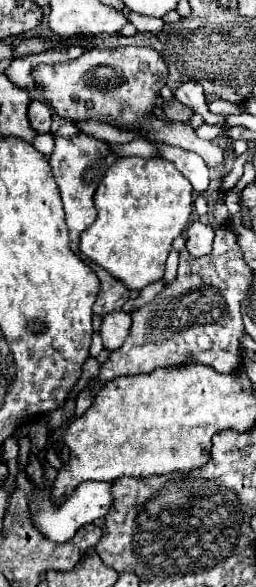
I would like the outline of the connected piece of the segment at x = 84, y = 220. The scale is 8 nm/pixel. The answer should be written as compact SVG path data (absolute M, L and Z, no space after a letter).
M87 134L73 136L73 138L53 136L53 140L55 140L55 148L47 160L49 160L49 166L57 180L57 186L61 190L65 220L67 220L67 228L71 230L71 248L79 250L81 232L95 222L93 192L97 190L101 178L105 176L105 170L115 162L115 156L109 152L107 142L101 142Z

